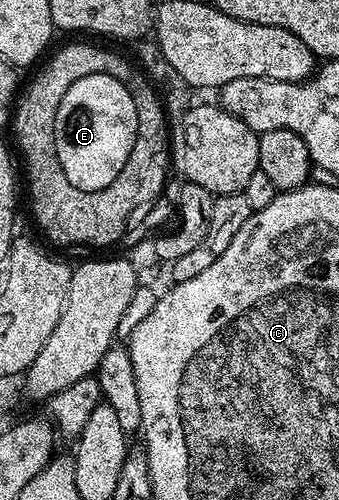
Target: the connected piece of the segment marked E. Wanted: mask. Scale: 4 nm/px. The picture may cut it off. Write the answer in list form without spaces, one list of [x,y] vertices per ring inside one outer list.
[[[93,73],[73,81],[61,97],[55,118],[57,161],[74,187],[93,191],[105,189],[125,166],[137,138],[134,97],[118,75]]]

